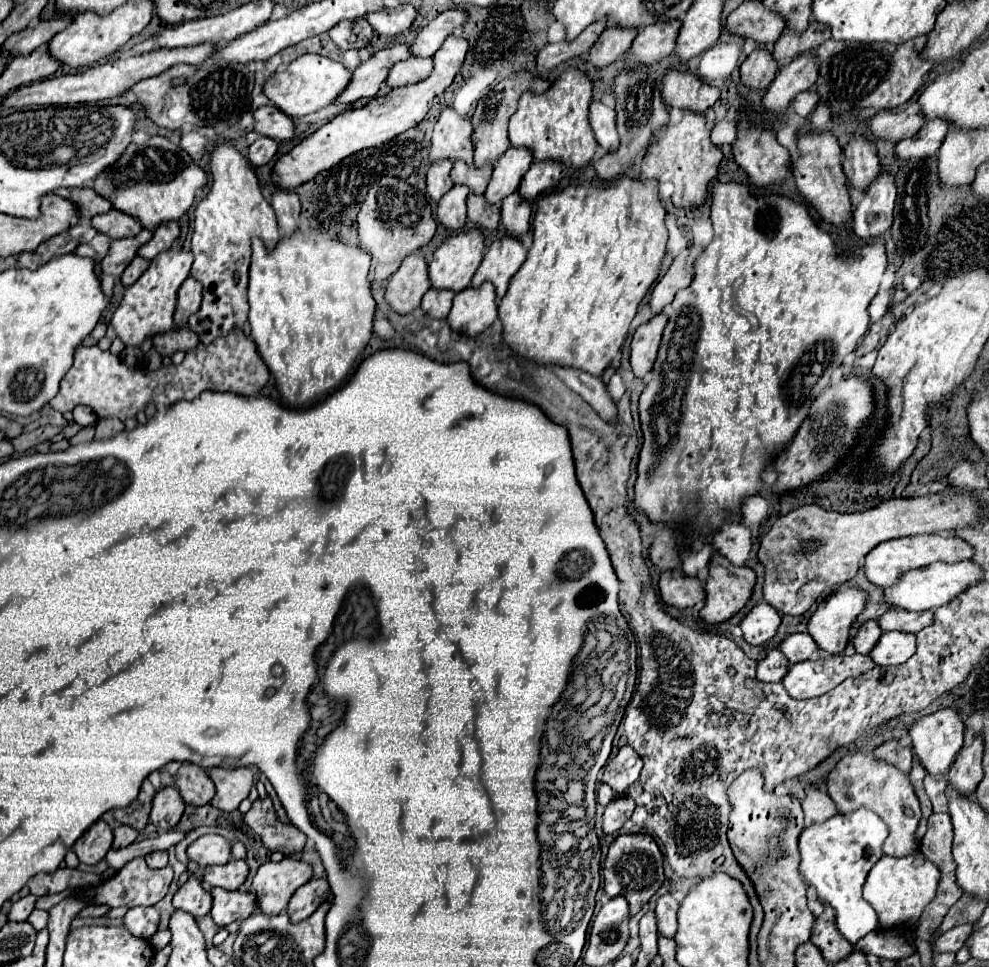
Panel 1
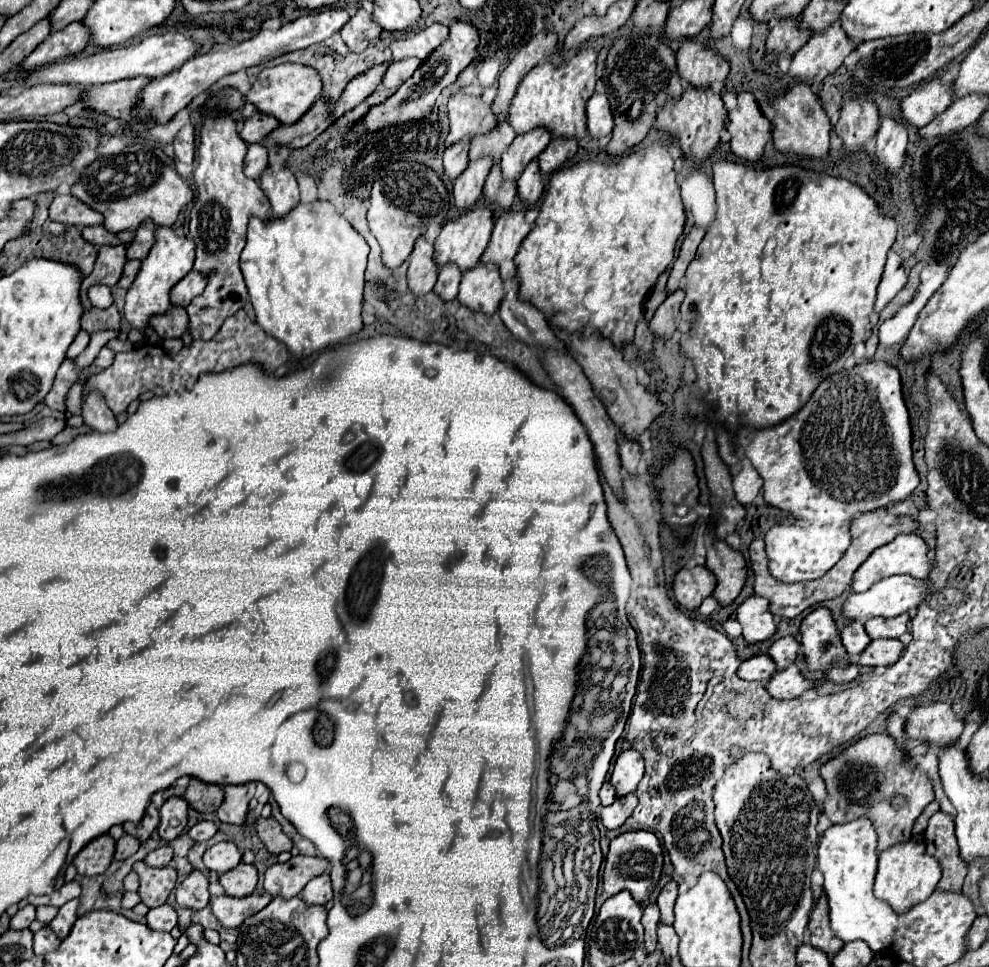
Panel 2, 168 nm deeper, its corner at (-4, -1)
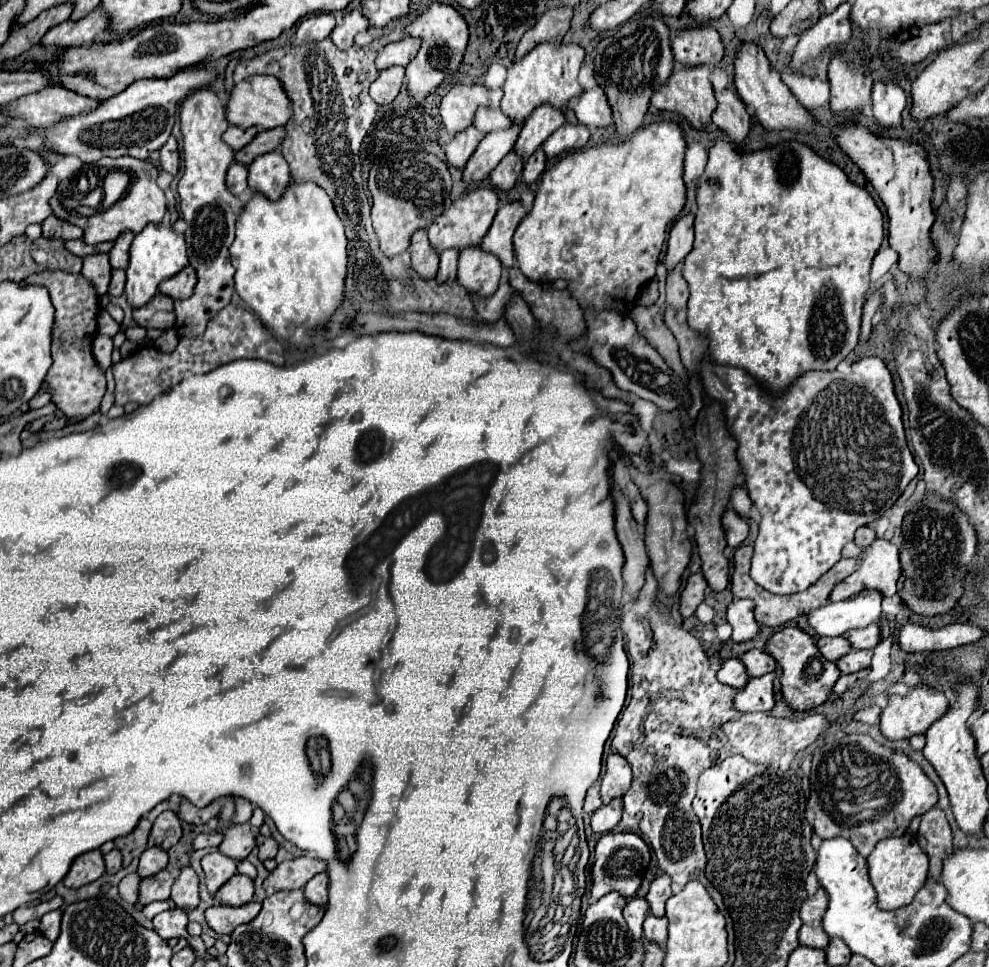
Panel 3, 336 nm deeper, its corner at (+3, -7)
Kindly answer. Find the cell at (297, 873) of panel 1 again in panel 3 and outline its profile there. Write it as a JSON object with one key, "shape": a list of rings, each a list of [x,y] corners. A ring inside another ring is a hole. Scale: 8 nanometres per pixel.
{"shape":[[[302,856],[294,860],[284,860],[282,864],[278,864],[274,872],[270,872],[270,876],[264,882],[264,888],[268,890],[268,894],[278,890],[296,890],[324,870],[326,870],[326,862],[318,858]]]}

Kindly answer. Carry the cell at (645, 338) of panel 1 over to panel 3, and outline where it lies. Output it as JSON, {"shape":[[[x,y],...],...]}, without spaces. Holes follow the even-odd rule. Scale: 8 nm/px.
{"shape":[[[676,266],[674,270],[668,272],[666,304],[680,310],[680,308],[686,308],[686,302],[688,302],[688,282],[682,276],[682,268]]]}

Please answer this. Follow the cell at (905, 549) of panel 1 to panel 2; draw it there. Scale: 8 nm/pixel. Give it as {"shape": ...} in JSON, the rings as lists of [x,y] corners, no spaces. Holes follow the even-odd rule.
{"shape":[[[899,534],[889,544],[877,548],[861,564],[861,568],[855,572],[855,580],[851,582],[851,588],[853,588],[853,592],[865,592],[875,582],[879,582],[883,578],[889,578],[889,576],[895,576],[895,574],[911,574],[915,578],[927,578],[933,568],[935,568],[935,562],[929,560],[929,548],[927,548],[925,540],[919,534]]]}

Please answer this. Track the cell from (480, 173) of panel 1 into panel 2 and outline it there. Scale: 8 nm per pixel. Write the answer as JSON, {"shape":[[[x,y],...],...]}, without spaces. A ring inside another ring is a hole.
{"shape":[[[503,122],[499,128],[491,130],[487,136],[477,136],[469,148],[469,162],[487,158],[487,156],[491,156],[495,162],[499,162],[501,154],[509,148],[513,138],[515,138],[515,132],[509,126],[509,122]]]}

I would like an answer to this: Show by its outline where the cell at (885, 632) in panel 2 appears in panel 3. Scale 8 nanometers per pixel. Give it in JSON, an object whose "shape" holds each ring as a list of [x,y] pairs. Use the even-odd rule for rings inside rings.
{"shape":[[[872,624],[872,626],[866,626],[864,630],[848,630],[844,638],[850,642],[854,650],[866,650],[866,648],[872,650],[880,642],[880,628],[878,624]]]}

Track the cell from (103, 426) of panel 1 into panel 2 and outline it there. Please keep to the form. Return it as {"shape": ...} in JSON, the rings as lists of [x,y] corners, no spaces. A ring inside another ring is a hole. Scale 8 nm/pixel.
{"shape":[[[89,394],[83,398],[83,420],[97,432],[113,432],[117,428],[115,414],[107,408],[99,394]]]}

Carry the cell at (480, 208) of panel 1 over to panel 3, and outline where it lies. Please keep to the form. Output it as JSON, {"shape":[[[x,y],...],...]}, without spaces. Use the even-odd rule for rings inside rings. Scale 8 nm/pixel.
{"shape":[[[514,150],[504,156],[500,160],[500,164],[492,170],[490,174],[490,182],[494,188],[500,188],[500,190],[510,190],[518,178],[518,174],[522,172],[522,166],[524,166],[524,158],[520,154],[516,154]]]}

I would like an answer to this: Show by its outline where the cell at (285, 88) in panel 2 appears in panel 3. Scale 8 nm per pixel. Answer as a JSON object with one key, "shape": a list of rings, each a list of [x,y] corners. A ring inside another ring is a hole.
{"shape":[[[250,76],[238,82],[230,92],[230,100],[226,104],[226,120],[240,128],[256,126],[256,128],[268,130],[268,128],[284,126],[284,122],[288,122],[290,116],[292,116],[292,110],[290,110],[288,96],[284,94],[280,82],[276,82],[276,78],[272,76]]]}

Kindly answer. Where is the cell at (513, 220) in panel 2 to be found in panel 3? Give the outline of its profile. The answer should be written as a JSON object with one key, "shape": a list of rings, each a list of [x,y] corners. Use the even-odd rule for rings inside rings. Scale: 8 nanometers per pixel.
{"shape":[[[508,202],[498,208],[496,218],[488,230],[488,234],[482,238],[482,250],[498,256],[504,268],[510,268],[514,264],[514,246],[512,236],[520,220],[524,218],[526,210],[520,202]]]}

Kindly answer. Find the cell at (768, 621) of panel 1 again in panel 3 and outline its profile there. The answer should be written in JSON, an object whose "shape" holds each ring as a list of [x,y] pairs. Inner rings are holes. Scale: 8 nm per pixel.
{"shape":[[[732,600],[728,606],[728,624],[732,626],[732,640],[746,642],[752,640],[758,632],[754,620],[754,602],[752,600]]]}

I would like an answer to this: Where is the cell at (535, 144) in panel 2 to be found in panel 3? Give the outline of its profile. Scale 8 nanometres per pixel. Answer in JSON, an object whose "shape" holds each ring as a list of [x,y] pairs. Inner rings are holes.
{"shape":[[[540,104],[530,116],[528,116],[528,122],[524,124],[518,140],[516,140],[516,146],[514,150],[528,158],[532,156],[532,152],[556,130],[560,128],[562,124],[566,122],[566,114],[562,110],[556,110],[554,106],[550,104]]]}

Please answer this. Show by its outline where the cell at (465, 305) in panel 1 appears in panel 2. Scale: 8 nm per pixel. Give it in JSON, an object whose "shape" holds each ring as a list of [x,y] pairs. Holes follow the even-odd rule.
{"shape":[[[477,264],[465,272],[457,300],[473,312],[495,314],[503,300],[503,282],[495,264]]]}

